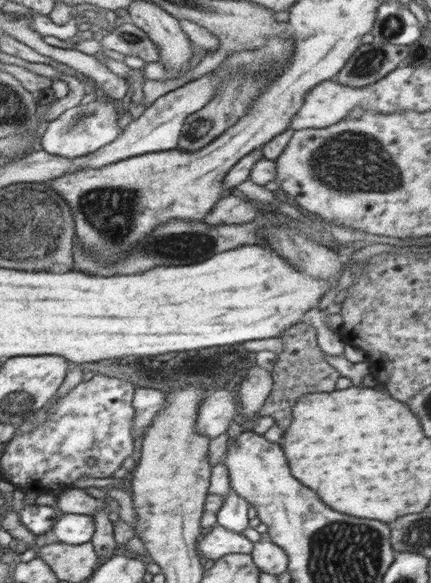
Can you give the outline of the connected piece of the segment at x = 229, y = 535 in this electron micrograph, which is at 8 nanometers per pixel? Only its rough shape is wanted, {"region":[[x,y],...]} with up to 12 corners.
{"region":[[215,525],[198,543],[213,561],[250,554],[254,545],[242,532]]}

